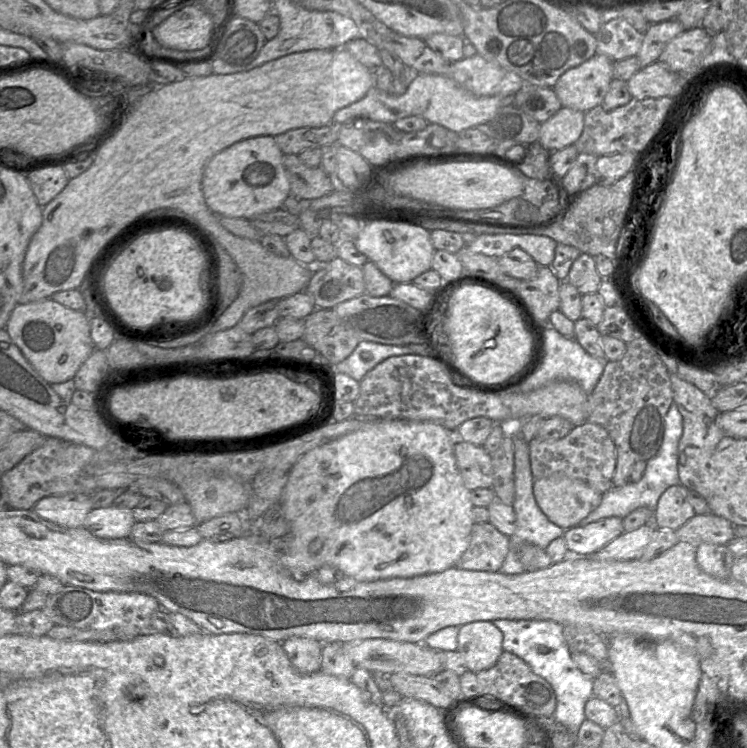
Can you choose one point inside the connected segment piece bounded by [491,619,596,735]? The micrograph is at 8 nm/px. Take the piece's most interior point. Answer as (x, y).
(540, 644)

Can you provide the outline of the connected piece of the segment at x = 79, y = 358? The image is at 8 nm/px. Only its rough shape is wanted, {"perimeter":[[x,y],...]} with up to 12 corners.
{"perimeter":[[18,304],[5,329],[49,384],[96,349],[85,313]]}

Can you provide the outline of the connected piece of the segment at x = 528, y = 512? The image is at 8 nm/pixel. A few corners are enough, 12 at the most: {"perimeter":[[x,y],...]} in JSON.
{"perimeter":[[513,429],[514,533],[499,570],[526,571],[518,558],[523,543],[545,549],[563,537],[533,494],[528,443]]}

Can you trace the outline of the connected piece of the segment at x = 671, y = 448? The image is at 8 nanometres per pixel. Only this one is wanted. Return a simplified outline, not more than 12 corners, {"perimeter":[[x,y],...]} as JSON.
{"perimeter":[[673,402],[662,445],[638,482],[612,486],[578,526],[655,510],[679,484],[678,444],[683,418]]}

